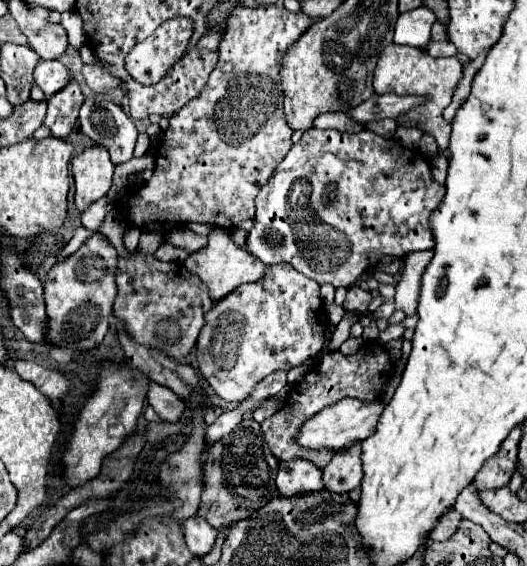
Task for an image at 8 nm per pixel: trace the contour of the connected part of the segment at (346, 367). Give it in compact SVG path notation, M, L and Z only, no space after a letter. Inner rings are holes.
M379 340L365 342L363 346L367 346L367 348L359 348L351 356L345 356L341 352L327 352L321 358L321 362L311 372L305 374L305 378L301 382L291 386L283 408L277 414L263 420L261 428L263 428L265 442L271 450L271 454L275 454L275 458L279 462L301 460L303 458L303 460L309 460L309 462L313 462L315 466L319 466L323 470L331 462L331 458L337 452L341 452L341 450L307 450L307 448L301 448L301 446L293 446L293 438L297 436L299 428L303 426L303 422L307 418L311 418L319 410L339 402L341 398L351 398L353 396L353 398L371 402L371 400L377 400L381 396L385 382L393 374L393 362L389 360L387 348Z

